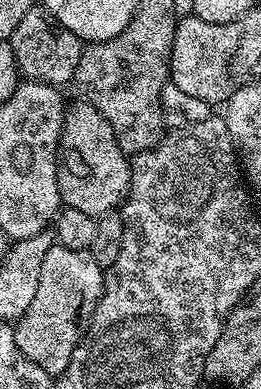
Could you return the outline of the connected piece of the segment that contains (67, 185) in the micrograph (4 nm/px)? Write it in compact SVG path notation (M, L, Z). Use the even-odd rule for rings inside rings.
M80 99L76 105L68 104L63 114L57 183L60 202L66 208L85 211L85 215L96 219L116 212L127 200L131 186L128 154L121 151L117 135L113 135L113 127L109 127L109 119L86 99Z

